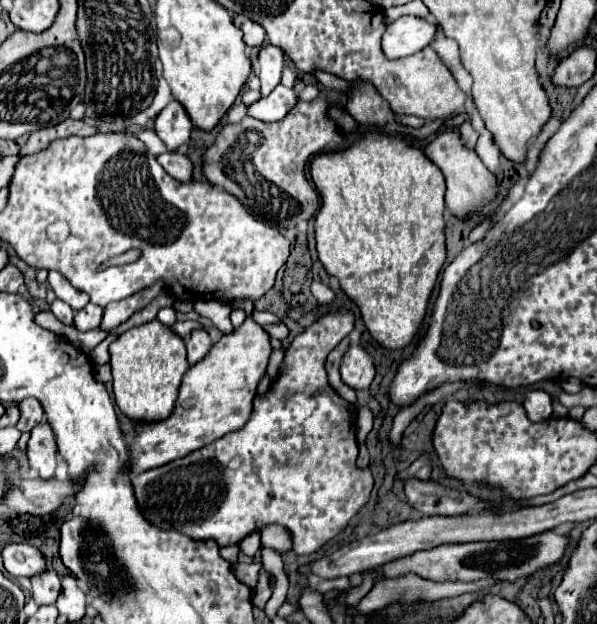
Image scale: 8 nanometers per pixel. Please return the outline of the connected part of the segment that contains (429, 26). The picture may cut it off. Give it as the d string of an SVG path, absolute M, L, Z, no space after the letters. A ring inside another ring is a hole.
M401 16L387 26L383 34L383 52L387 58L403 58L429 46L435 38L437 24L417 16Z

